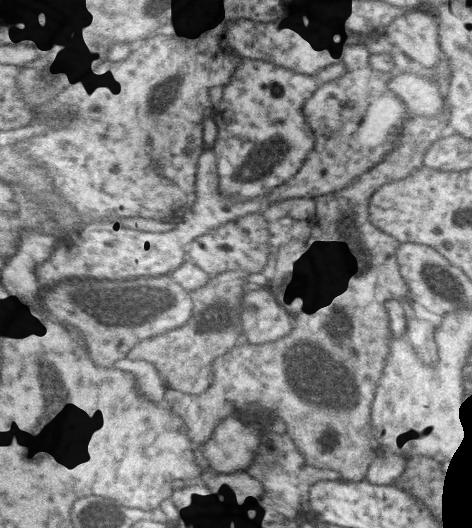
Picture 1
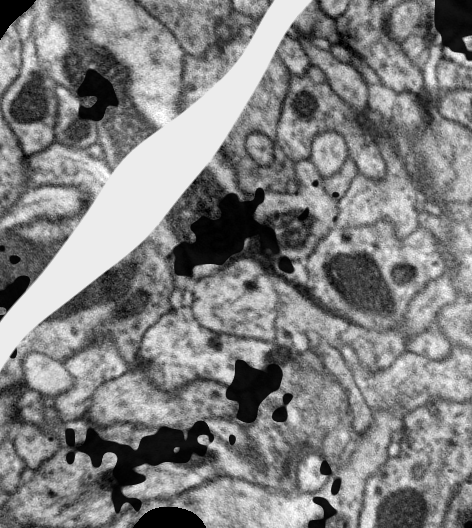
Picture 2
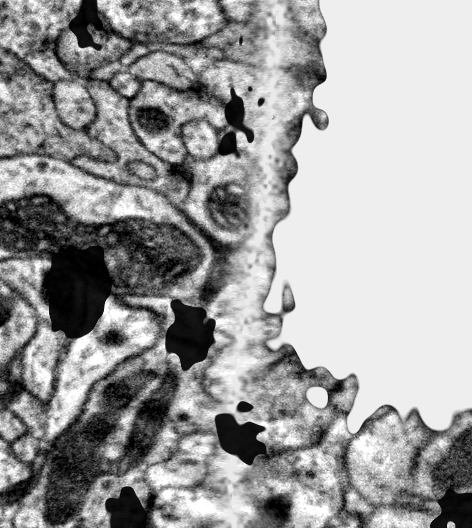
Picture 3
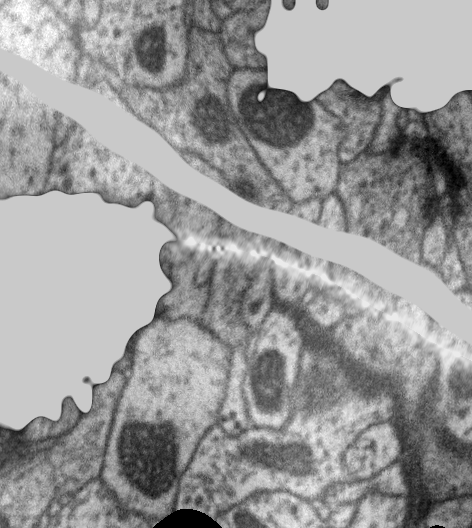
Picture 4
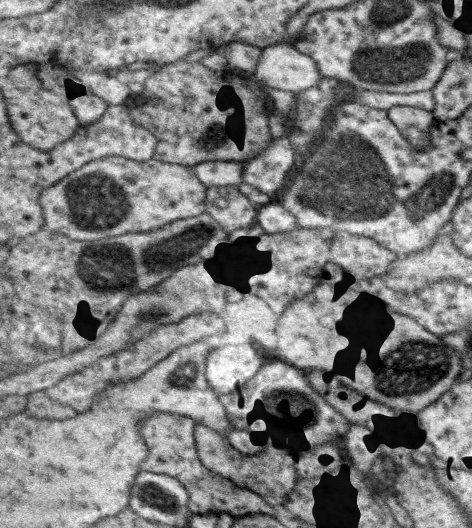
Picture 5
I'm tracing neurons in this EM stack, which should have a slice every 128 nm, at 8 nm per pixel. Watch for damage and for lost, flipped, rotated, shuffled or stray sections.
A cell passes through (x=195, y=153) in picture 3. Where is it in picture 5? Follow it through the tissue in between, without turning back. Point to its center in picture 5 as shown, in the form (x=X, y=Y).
(x=232, y=367)

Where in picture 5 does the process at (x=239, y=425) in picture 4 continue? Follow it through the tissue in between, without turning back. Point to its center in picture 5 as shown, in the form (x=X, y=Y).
(x=444, y=261)

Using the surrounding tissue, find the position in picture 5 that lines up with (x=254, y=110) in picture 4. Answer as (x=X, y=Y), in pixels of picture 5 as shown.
(x=88, y=226)

